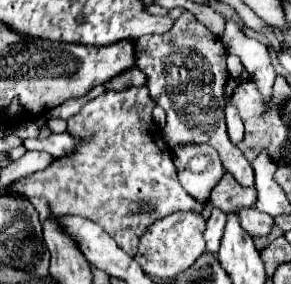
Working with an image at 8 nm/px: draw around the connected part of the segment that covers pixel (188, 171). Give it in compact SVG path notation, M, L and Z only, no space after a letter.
M176 144L172 158L184 190L198 202L204 202L224 172L214 148L204 144Z

